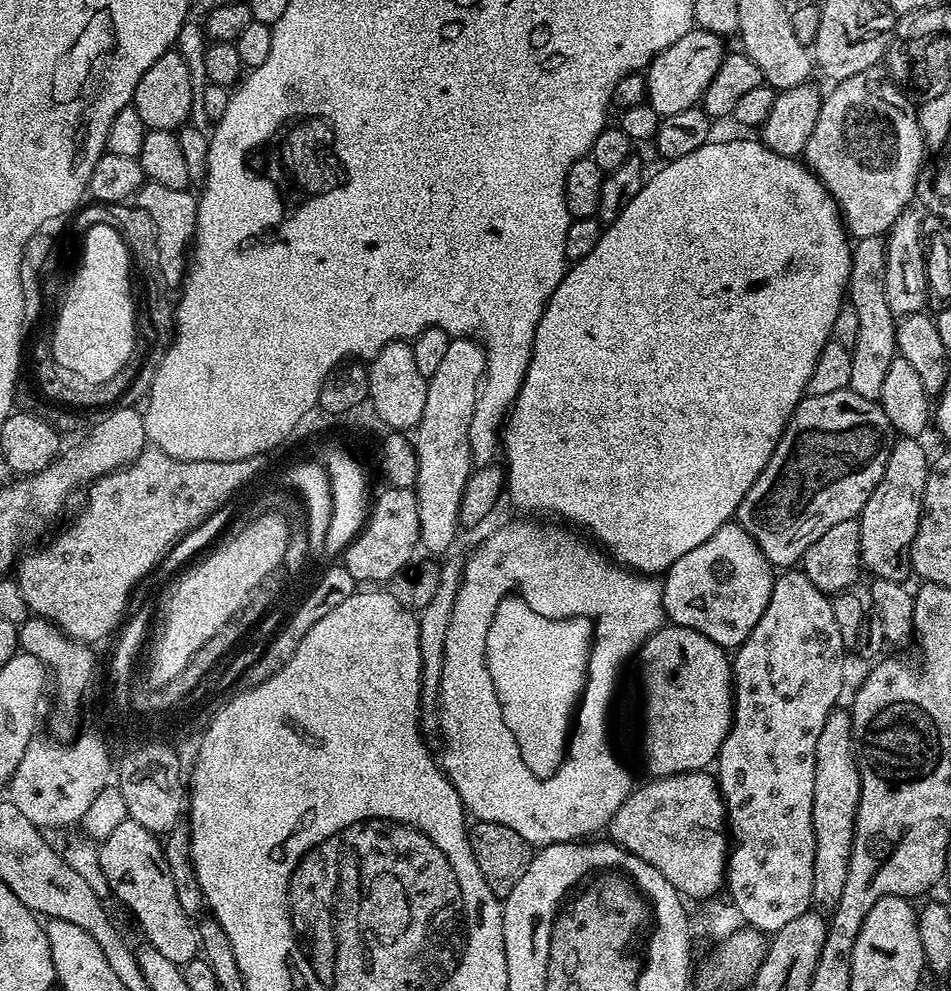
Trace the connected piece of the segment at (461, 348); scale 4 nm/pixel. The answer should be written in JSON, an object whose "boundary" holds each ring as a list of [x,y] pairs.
{"boundary":[[[453,338],[450,346],[446,346],[446,355],[442,366],[427,377],[426,410],[422,412],[420,423],[414,429],[414,447],[418,474],[416,475],[416,501],[418,502],[418,520],[420,522],[419,547],[430,552],[433,557],[440,555],[456,540],[456,531],[461,531],[459,510],[462,506],[463,491],[467,480],[471,478],[474,465],[471,458],[469,429],[477,419],[476,399],[480,396],[480,383],[484,380],[484,372],[489,371],[488,356],[484,353],[483,344],[472,338]]]}

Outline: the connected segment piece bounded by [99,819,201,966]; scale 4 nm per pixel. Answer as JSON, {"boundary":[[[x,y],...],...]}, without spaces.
{"boundary":[[[126,819],[99,845],[101,872],[108,883],[108,892],[116,895],[136,919],[140,932],[158,954],[178,965],[189,964],[201,955],[196,924],[182,910],[174,881],[164,857],[164,845],[157,833]]]}

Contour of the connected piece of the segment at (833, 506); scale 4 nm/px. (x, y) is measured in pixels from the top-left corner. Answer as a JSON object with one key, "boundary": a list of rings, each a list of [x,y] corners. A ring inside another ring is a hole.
{"boundary":[[[848,388],[834,390],[834,394],[805,395],[788,419],[770,462],[766,462],[762,474],[758,474],[754,486],[750,486],[746,498],[742,498],[738,523],[758,542],[769,564],[792,566],[795,560],[796,563],[803,561],[806,550],[814,546],[830,526],[859,517],[866,498],[874,494],[874,486],[878,486],[882,478],[882,470],[886,470],[893,443],[890,418],[886,418],[886,410],[879,402],[862,398],[862,394],[854,394]]]}

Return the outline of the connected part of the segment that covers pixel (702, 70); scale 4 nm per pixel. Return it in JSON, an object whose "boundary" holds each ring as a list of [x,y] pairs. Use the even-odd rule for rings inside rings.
{"boundary":[[[693,27],[662,54],[656,55],[644,72],[647,78],[647,103],[662,118],[695,107],[703,99],[706,87],[713,81],[724,60],[724,44],[723,37],[704,28]]]}

